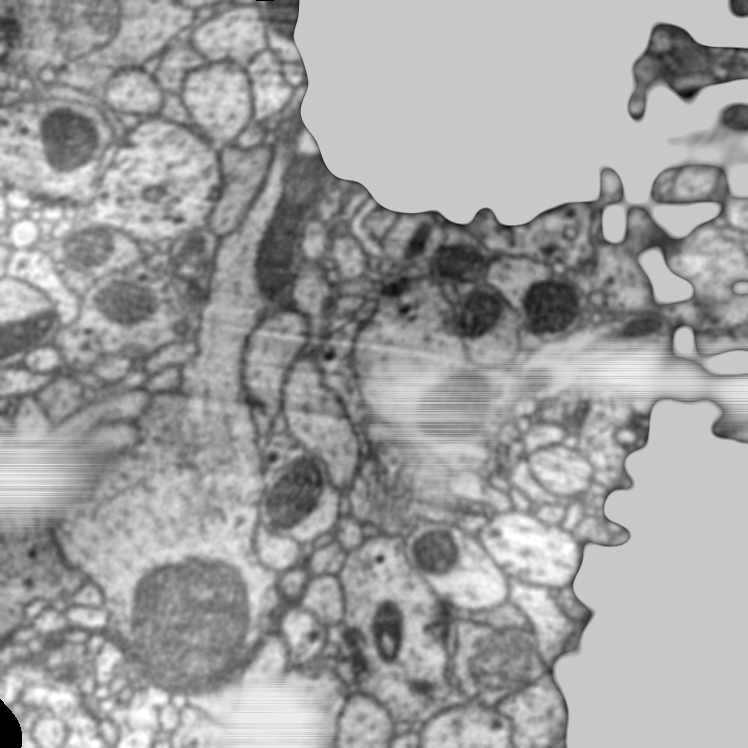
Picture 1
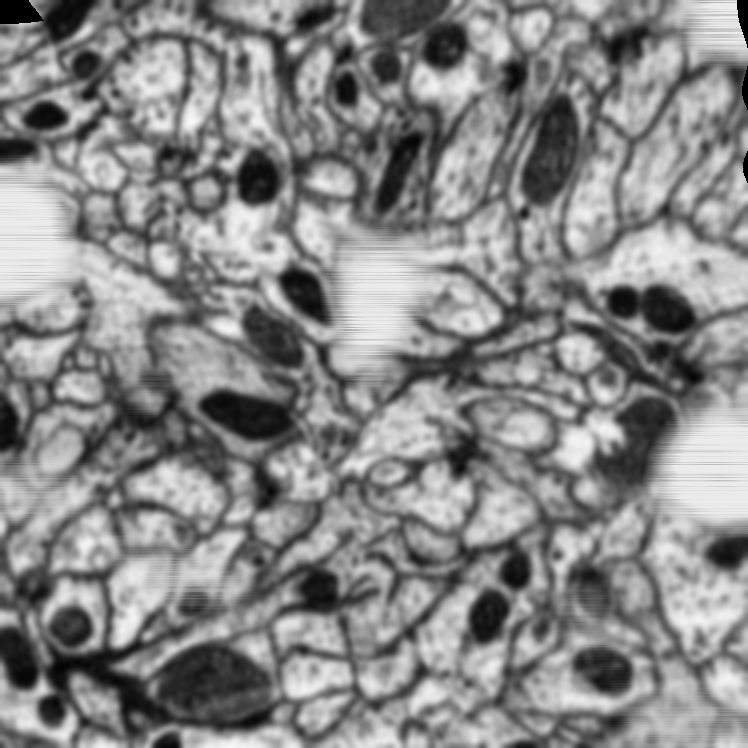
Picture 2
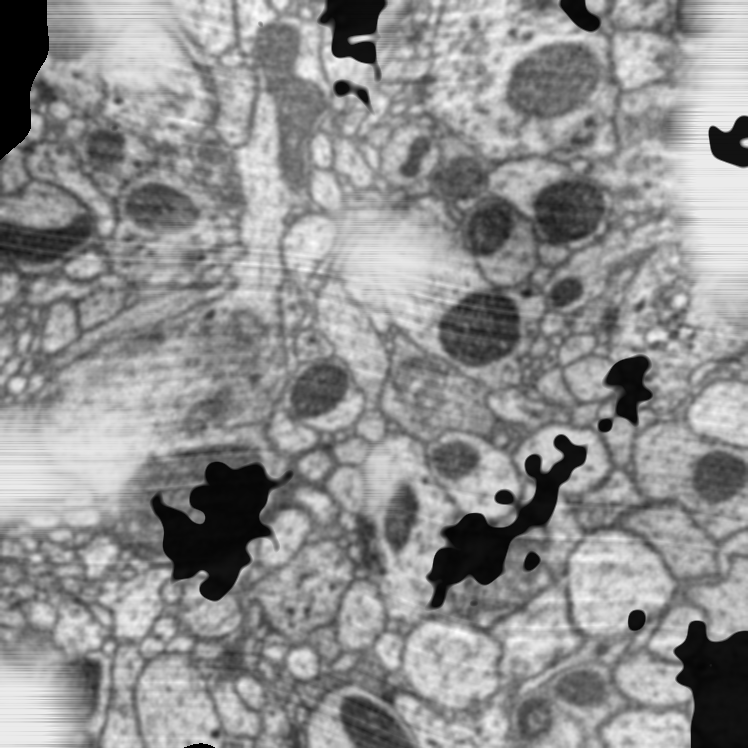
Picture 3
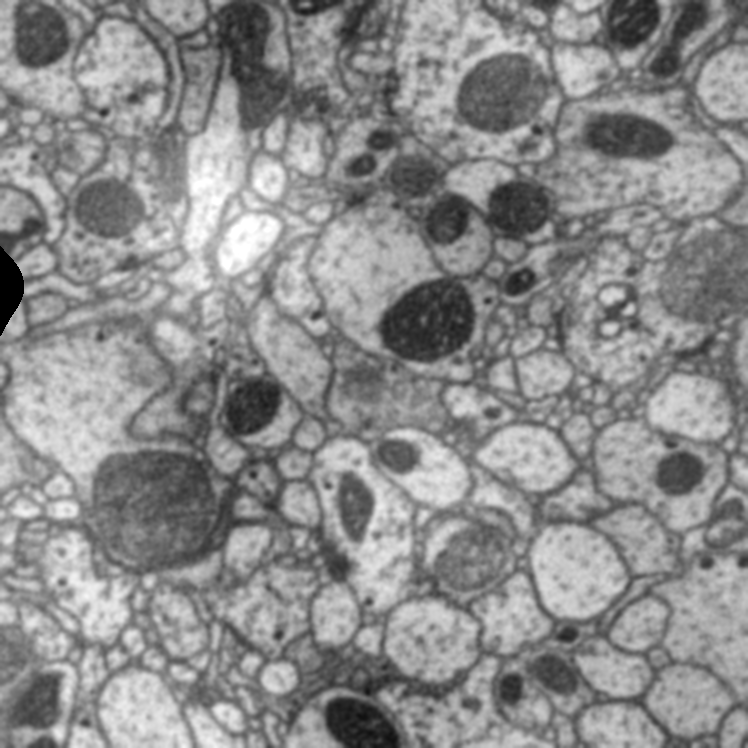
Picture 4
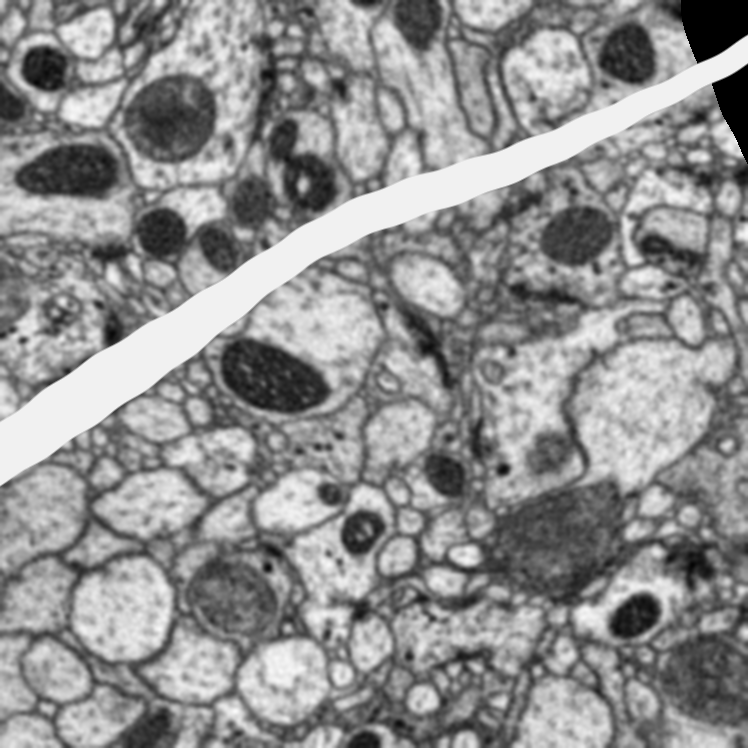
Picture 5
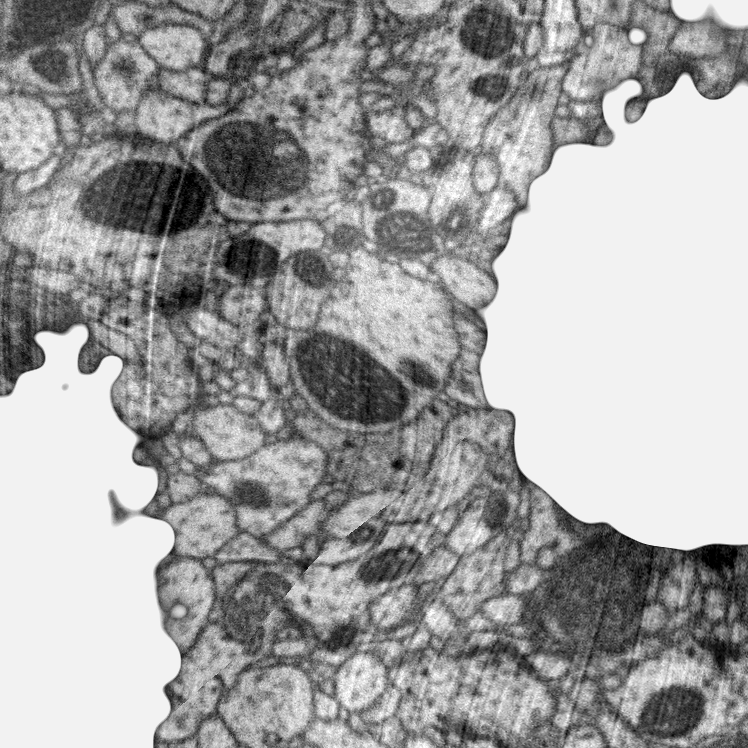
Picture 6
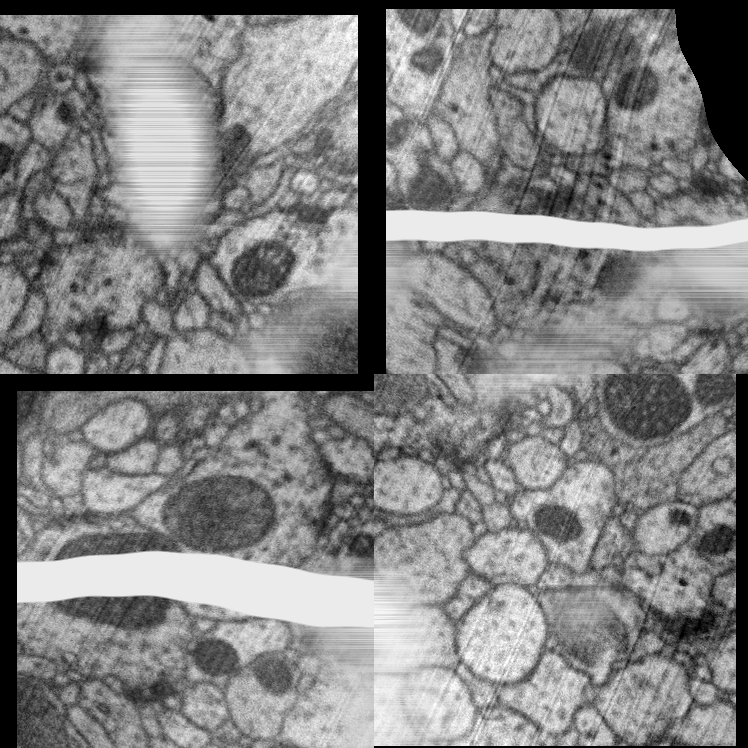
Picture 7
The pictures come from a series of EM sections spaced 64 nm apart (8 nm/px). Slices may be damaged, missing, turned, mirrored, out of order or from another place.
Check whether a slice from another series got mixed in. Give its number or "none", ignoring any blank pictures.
2

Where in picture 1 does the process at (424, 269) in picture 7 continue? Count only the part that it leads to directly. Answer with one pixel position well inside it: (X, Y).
(283, 335)

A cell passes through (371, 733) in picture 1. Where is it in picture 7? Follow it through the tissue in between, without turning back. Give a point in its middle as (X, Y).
(0, 295)

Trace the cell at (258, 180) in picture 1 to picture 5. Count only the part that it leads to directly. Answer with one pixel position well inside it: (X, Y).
(467, 59)

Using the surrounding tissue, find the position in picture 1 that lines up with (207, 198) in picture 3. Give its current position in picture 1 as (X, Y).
(175, 289)

